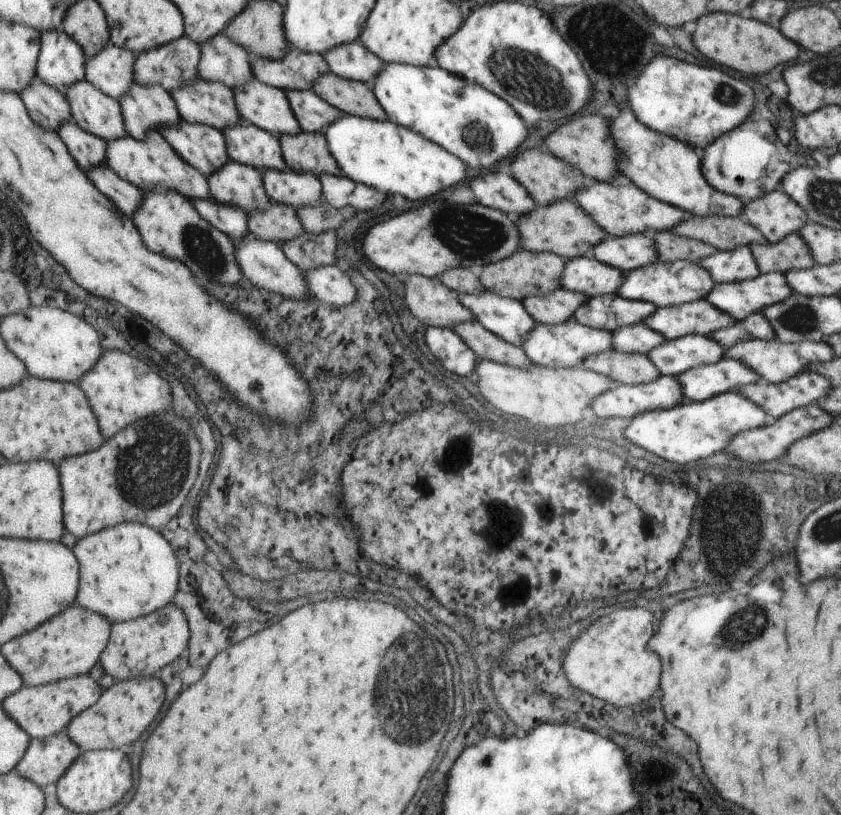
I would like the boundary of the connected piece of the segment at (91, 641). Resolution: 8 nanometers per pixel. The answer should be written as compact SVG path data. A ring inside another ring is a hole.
M79 601L74 606L70 606L64 614L52 618L32 630L30 634L24 634L8 646L2 648L6 658L20 671L26 686L44 686L47 684L56 684L61 680L76 678L90 674L100 664L104 652L110 644L114 623L103 614L84 608ZM18 654L18 660L16 660Z

